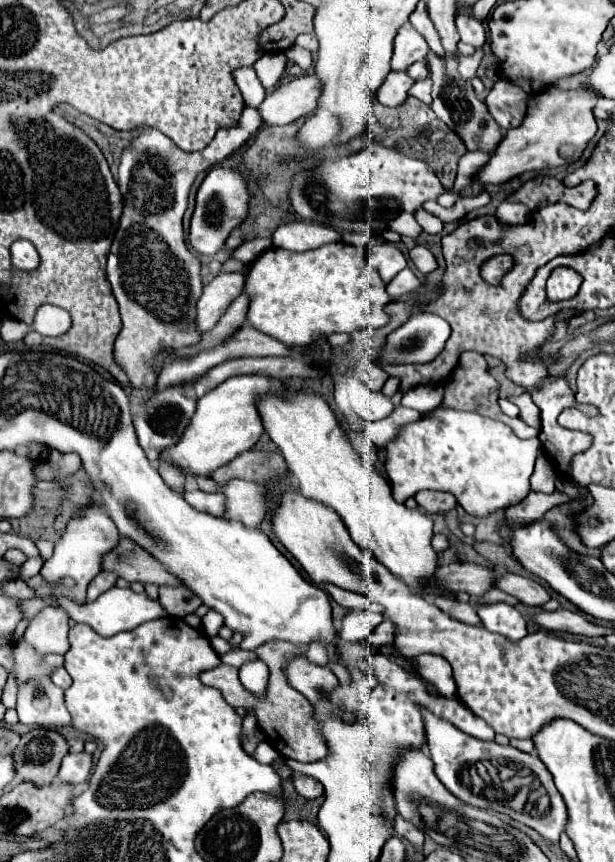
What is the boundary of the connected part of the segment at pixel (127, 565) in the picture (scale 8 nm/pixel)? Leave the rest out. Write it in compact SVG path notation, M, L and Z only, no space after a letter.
M121 539L121 543L105 555L103 569L113 571L127 581L155 583L155 585L179 585L179 579L165 571L165 567L143 551L131 539Z

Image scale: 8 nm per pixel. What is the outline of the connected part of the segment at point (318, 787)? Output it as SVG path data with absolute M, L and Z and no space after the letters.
M293 773L291 779L301 797L321 797L323 795L323 785L317 779L301 775L301 773Z

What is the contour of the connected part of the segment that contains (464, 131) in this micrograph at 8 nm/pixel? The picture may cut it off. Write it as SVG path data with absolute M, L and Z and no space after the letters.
M429 53L425 59L427 59L427 65L431 69L431 79L433 79L431 109L435 111L435 115L447 127L451 127L451 131L455 131L459 135L459 139L463 141L467 151L485 151L491 155L491 151L495 151L495 147L503 139L503 135L501 135L501 127L489 115L487 105L483 101L479 101L473 87L459 77L455 65L453 65L453 73L451 73L449 71L451 65L445 59L439 59L435 53Z

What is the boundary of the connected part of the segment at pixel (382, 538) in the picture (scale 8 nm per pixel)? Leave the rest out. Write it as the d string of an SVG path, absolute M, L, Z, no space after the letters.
M299 391L291 397L265 397L259 403L259 413L265 425L265 431L273 439L273 443L283 453L287 467L301 491L303 497L315 499L317 503L323 503L331 507L345 523L345 527L351 533L351 539L371 557L375 557L379 563L383 563L395 577L399 577L403 583L407 583L411 589L419 591L427 583L435 583L437 573L437 551L431 547L433 537L433 521L423 513L421 507L409 509L401 503L397 503L391 495L389 483L373 473L369 467L363 465L357 451L347 441L343 429L339 427L331 407L319 397L319 395L307 395Z

